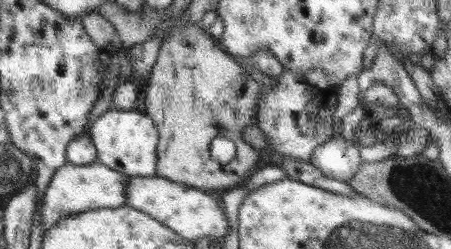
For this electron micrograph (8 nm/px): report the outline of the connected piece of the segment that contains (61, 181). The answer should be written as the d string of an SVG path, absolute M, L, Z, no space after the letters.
M97 161L85 165L67 163L53 175L42 197L40 219L44 232L54 229L62 219L87 210L114 208L124 205L126 200L126 181L129 175L114 171L107 164Z

